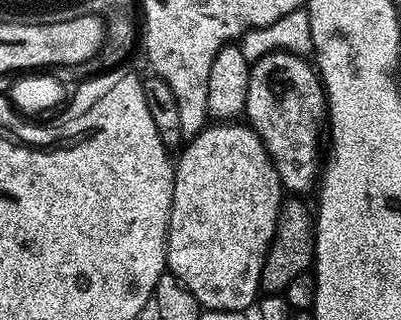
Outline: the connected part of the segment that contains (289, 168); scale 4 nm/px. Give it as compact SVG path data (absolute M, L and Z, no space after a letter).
M269 52L252 61L249 70L249 85L247 86L247 102L243 113L248 127L252 128L260 140L269 161L273 163L282 189L293 194L305 194L309 187L316 185L319 180L319 164L317 168L317 123L324 121L327 116L327 101L325 90L321 86L320 75L314 65L305 61L304 55L295 52Z

